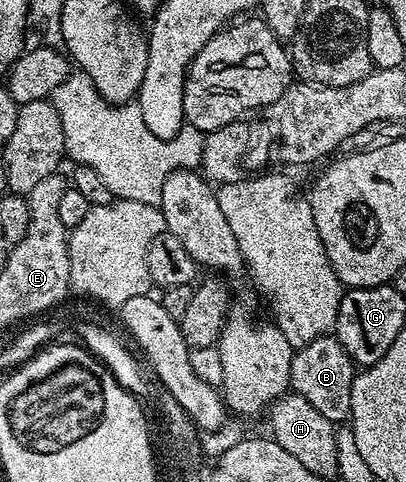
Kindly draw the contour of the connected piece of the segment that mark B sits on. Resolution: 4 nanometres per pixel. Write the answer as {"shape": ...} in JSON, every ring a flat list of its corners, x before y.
{"shape":[[335,337,315,338,309,344,298,347,291,355,290,389,309,400,309,404,313,404,325,420,343,424,351,417,351,385,356,373,355,363]]}

